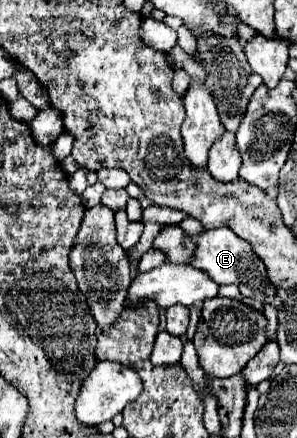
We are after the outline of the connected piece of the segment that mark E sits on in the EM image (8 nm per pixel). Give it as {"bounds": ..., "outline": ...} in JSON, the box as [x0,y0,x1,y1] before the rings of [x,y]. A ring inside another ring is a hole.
{"bounds":[190,227,280,309],"outline":[[[228,227],[204,229],[202,233],[190,235],[190,237],[192,237],[192,241],[196,241],[196,253],[192,255],[192,265],[194,267],[204,269],[220,285],[234,283],[234,285],[240,287],[242,295],[266,299],[270,305],[280,309],[280,299],[274,299],[276,289],[268,281],[264,263],[260,261],[260,257],[256,257],[256,253],[252,251],[252,245],[248,245],[248,241],[236,237],[232,233],[232,229],[228,229]]]}

